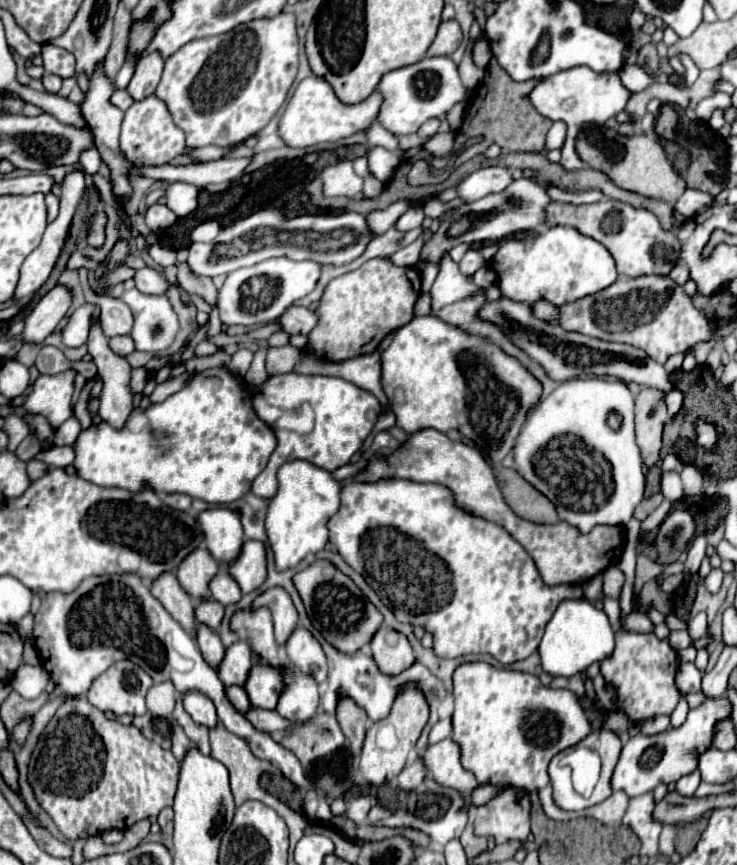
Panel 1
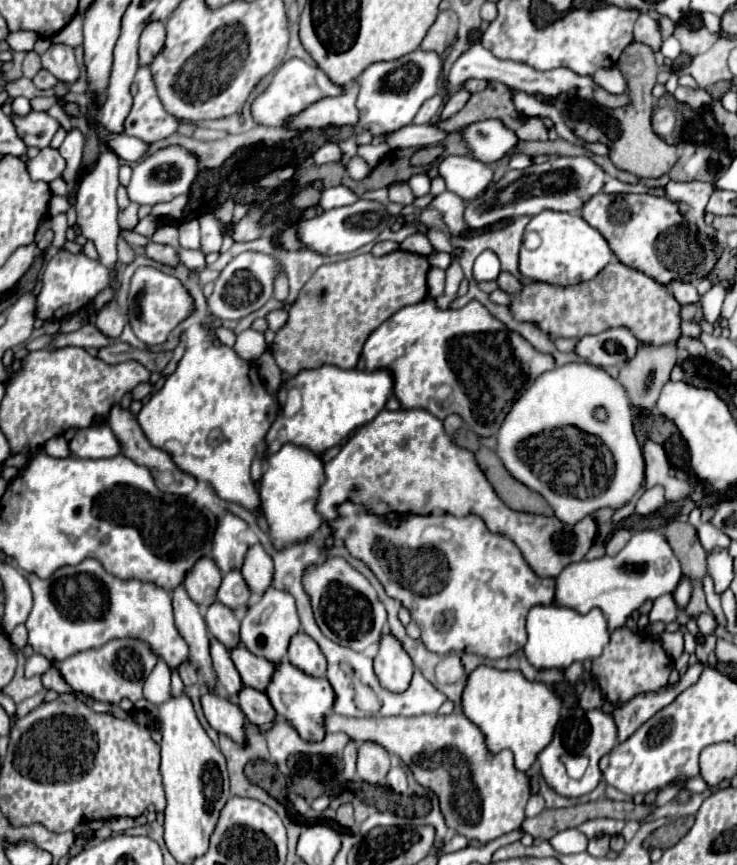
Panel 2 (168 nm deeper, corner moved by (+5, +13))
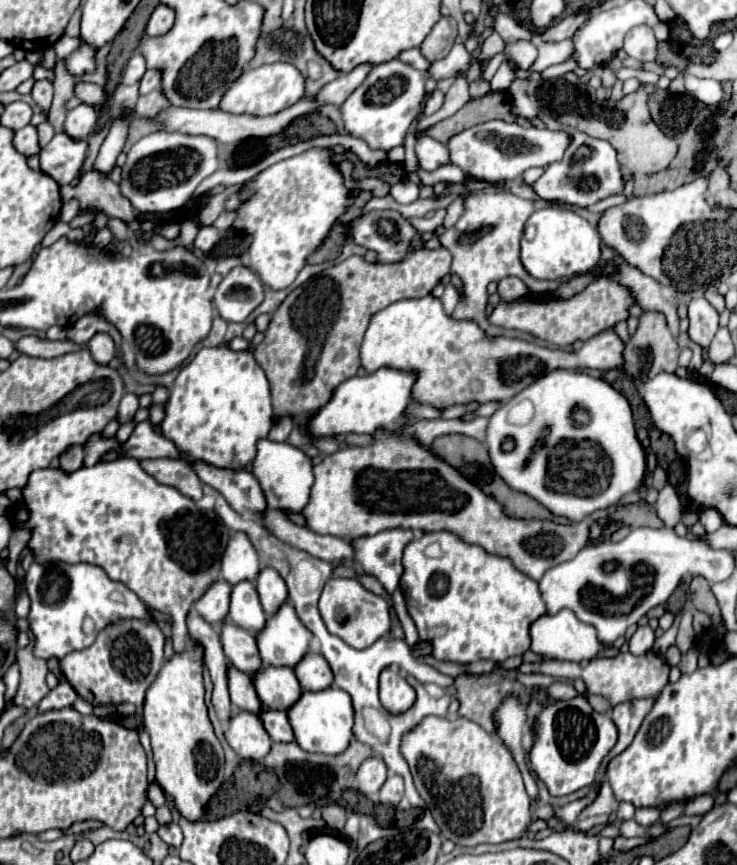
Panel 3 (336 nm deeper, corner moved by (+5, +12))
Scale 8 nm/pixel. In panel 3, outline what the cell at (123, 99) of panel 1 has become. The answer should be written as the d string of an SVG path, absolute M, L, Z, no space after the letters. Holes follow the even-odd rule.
M149 69L139 83L139 95L147 95L157 89L161 89L161 75L155 69Z

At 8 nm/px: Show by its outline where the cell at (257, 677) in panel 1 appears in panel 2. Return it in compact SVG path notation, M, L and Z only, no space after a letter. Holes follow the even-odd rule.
M279 662L277 670L275 670L275 676L273 676L271 684L267 686L267 696L273 704L273 708L277 710L277 714L289 726L293 726L295 732L303 740L321 742L325 738L323 718L325 718L327 712L333 710L333 704L335 704L335 692L333 692L333 688L329 688L329 680L307 676L305 672L297 670L289 662Z

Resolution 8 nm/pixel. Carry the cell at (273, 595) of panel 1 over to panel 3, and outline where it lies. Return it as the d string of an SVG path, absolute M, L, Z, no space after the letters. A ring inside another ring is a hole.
M283 603L277 613L269 615L265 627L255 633L263 665L295 667L297 661L309 651L311 633L297 621L295 609Z

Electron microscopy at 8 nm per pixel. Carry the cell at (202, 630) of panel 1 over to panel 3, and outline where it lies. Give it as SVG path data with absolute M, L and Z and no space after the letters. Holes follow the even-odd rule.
M227 665L227 679L229 679L231 703L235 705L235 709L251 713L259 713L263 709L257 693L253 693L253 681L247 673L239 671L233 665Z

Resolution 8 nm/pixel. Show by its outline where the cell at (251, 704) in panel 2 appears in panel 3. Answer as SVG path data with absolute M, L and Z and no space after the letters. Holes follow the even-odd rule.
M263 707L259 719L273 741L281 741L281 743L293 741L293 731L289 729L289 719L285 717L285 711Z

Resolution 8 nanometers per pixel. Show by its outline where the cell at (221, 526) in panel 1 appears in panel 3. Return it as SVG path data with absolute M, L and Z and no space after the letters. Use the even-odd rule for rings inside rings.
M243 531L233 533L221 557L221 577L229 581L229 585L235 585L237 581L243 579L255 581L257 573L259 573L259 557L253 543Z

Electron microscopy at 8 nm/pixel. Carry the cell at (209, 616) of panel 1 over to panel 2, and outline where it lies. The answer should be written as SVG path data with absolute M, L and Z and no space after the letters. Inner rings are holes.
M221 602L211 604L207 614L205 614L205 622L209 626L211 636L215 640L219 640L227 650L241 644L241 640L237 640L239 620L237 620L237 616L235 616L235 612L231 608L223 606Z

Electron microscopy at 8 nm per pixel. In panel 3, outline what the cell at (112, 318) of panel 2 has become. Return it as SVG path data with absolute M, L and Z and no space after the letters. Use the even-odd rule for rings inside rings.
M95 333L89 341L89 351L97 363L107 365L115 357L115 341L107 333Z

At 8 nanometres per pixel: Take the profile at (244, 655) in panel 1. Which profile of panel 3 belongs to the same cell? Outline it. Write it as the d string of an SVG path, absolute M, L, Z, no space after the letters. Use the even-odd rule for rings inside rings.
M273 665L261 667L253 675L253 685L255 685L259 699L269 709L285 711L301 695L299 681L293 669L289 667L273 667Z

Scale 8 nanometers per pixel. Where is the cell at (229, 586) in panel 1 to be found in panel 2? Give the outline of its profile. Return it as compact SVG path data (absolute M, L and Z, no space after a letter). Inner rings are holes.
M233 570L233 572L223 576L221 588L217 592L217 600L221 604L225 604L227 608L233 608L233 610L237 610L237 608L247 610L249 598L251 598L251 590L245 584L245 578L241 576L239 570Z

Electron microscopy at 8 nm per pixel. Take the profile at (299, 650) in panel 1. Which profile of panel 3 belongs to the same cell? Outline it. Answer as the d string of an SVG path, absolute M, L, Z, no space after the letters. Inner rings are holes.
M309 651L295 667L295 675L301 683L301 689L309 691L321 691L331 685L333 673L329 669L329 663L319 653Z

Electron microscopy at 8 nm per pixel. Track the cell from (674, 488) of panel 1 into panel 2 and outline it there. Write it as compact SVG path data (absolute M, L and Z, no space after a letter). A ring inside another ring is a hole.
M653 486L653 488L647 488L641 498L637 500L635 504L635 512L637 514L653 514L657 512L661 506L665 504L665 496L663 496L663 486Z

